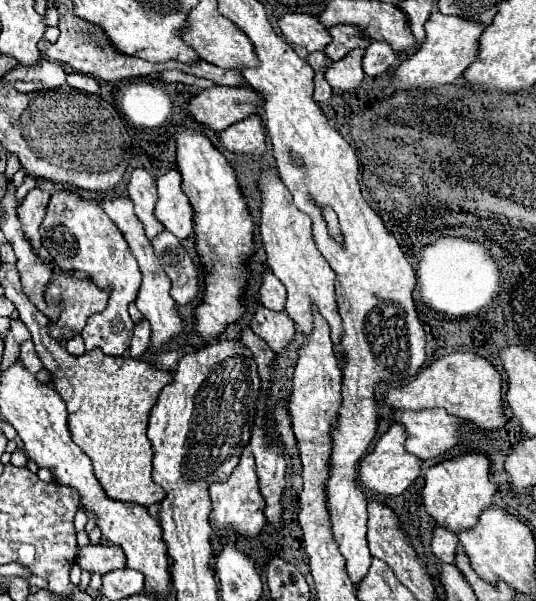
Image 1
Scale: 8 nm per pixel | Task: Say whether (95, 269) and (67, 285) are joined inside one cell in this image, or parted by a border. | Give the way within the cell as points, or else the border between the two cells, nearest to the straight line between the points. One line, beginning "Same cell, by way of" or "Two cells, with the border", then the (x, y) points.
Two cells, with the border (61, 272), (86, 275), (86, 277), (92, 280), (93, 284), (102, 288), (108, 294), (107, 307), (103, 311)

